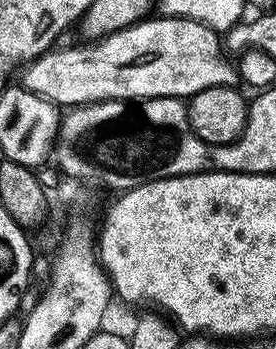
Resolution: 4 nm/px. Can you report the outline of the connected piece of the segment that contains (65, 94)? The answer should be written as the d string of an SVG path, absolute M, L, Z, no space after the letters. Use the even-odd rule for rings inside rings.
M153 18L85 45L89 47L50 51L26 66L24 87L62 109L72 109L110 101L189 101L212 87L226 86L220 58L223 39L218 32L188 18Z

